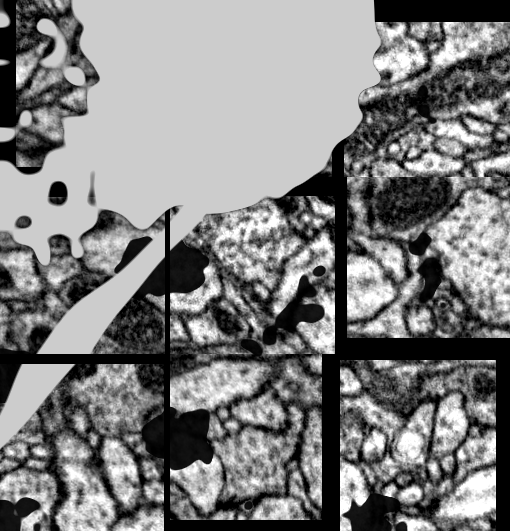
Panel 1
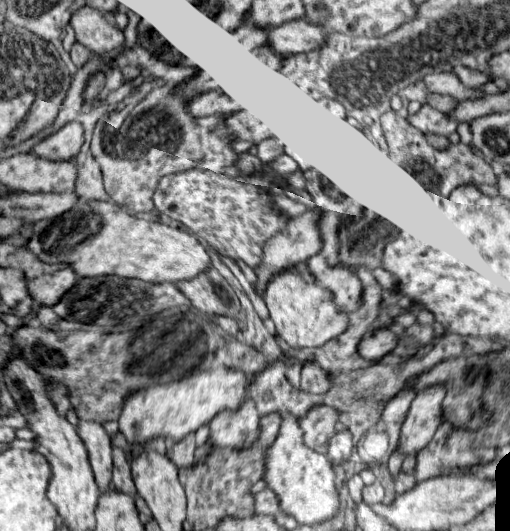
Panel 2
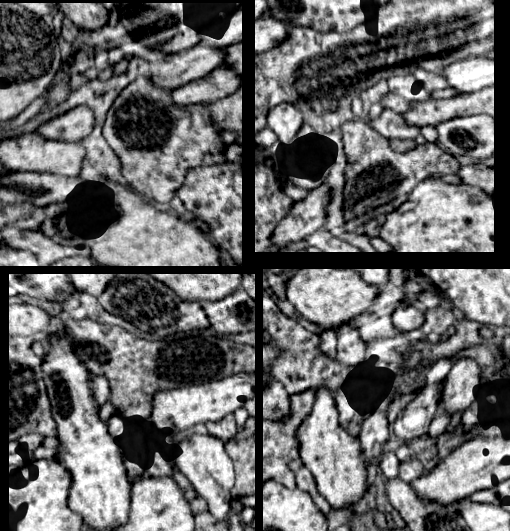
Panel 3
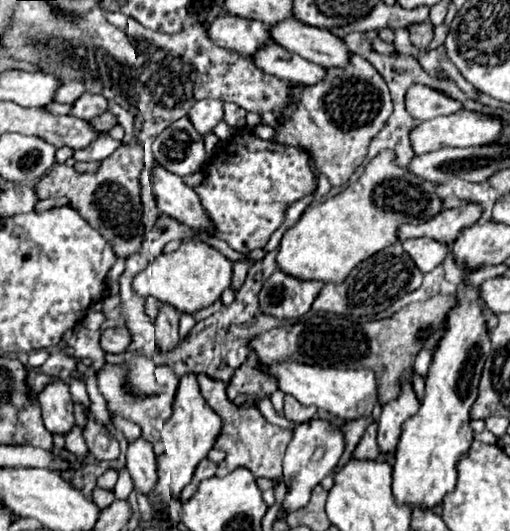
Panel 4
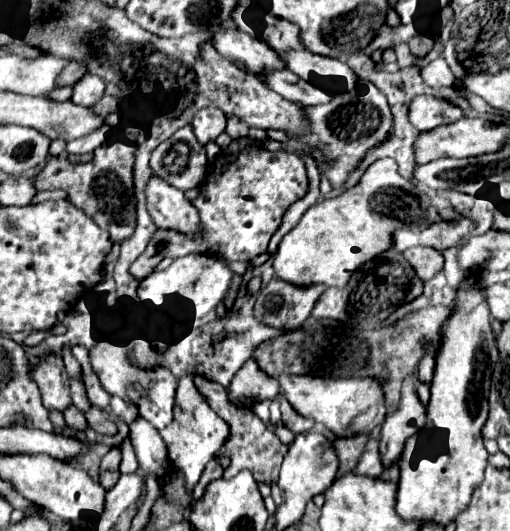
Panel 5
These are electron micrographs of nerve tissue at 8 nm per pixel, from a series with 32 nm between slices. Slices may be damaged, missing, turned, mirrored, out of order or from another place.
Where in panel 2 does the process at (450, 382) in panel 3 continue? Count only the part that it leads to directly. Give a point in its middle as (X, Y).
(421, 422)

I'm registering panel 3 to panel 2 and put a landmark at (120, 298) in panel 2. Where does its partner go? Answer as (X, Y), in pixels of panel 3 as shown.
(154, 304)

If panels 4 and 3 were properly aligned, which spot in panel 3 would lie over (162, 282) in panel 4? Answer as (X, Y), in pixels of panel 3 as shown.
(351, 296)

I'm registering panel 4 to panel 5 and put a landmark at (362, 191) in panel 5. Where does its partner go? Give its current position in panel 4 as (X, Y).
(363, 186)

